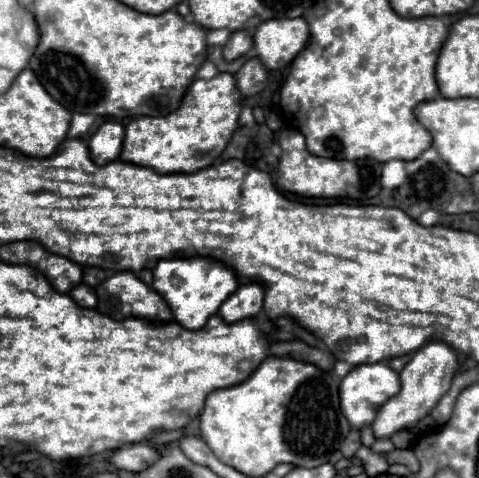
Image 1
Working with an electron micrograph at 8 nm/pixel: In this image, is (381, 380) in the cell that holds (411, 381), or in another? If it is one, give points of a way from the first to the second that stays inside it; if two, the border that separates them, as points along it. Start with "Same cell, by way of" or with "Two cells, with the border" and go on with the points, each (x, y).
Two cells, with the border (371, 427), (375, 417), (378, 415), (379, 409), (391, 397), (397, 396), (400, 393), (401, 382), (399, 373)

